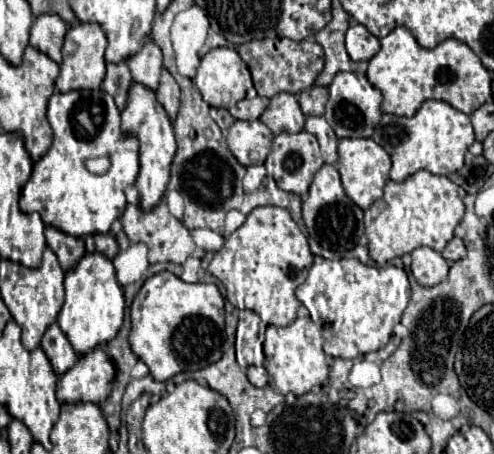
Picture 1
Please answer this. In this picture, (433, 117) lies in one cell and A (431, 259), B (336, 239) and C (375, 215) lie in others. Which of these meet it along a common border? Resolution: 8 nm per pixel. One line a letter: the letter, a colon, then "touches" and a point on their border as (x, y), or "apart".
A: apart
B: apart
C: touches (418, 171)

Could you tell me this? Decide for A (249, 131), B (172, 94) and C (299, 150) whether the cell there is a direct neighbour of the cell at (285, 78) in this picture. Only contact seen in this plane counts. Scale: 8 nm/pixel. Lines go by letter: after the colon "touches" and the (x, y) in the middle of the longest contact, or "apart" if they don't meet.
A: apart
B: apart
C: apart

